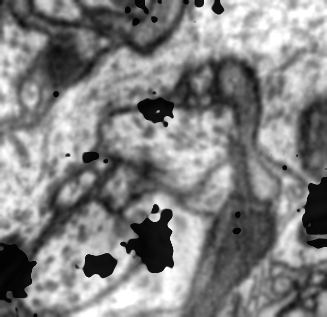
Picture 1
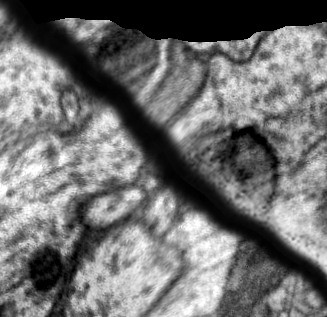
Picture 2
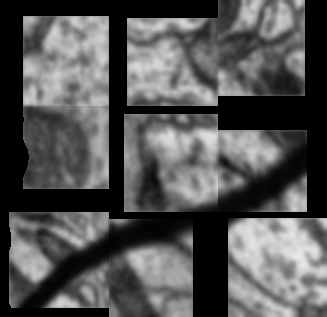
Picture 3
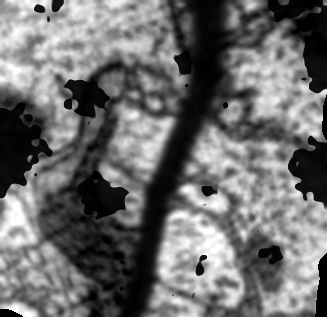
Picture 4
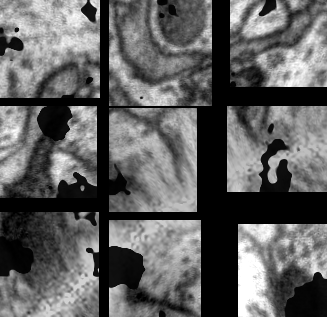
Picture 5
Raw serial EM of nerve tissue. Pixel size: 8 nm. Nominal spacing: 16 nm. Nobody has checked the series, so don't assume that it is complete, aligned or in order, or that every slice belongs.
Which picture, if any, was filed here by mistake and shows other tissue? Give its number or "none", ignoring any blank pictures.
none

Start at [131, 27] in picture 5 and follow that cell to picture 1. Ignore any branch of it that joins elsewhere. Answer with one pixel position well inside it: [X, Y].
[169, 1]

